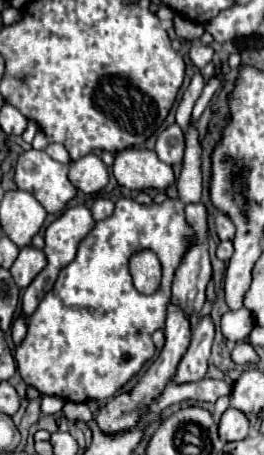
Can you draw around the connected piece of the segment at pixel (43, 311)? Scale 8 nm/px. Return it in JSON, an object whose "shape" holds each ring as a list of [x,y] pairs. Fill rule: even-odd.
{"shape":[[[196,74],[176,112],[176,124],[184,130],[186,138],[182,196],[152,206],[142,206],[132,198],[120,198],[114,214],[96,222],[90,236],[80,242],[76,258],[60,270],[54,288],[42,298],[38,310],[32,314],[28,334],[16,348],[16,364],[24,382],[38,388],[42,394],[70,402],[112,398],[154,356],[156,348],[152,334],[164,328],[172,276],[186,250],[186,238],[192,236],[192,230],[184,220],[184,206],[198,202],[202,196],[202,150],[198,130],[192,124],[192,108],[200,98],[202,88],[204,78]],[[142,250],[152,250],[162,264],[160,290],[150,296],[140,294],[134,288],[128,266],[130,258]]]}

